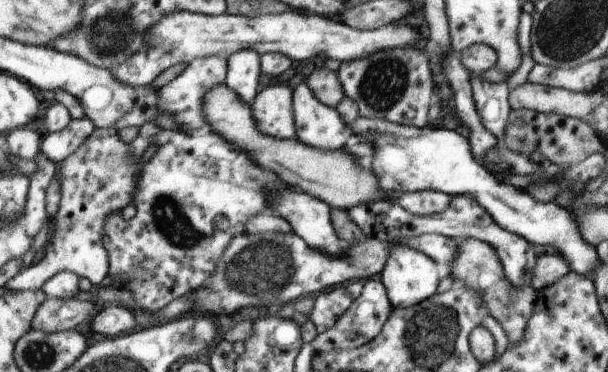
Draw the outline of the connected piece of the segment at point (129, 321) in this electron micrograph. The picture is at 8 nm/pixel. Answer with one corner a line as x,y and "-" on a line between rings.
111,303
106,309
101,309
91,320
91,327
99,337
121,336
135,329
135,318
132,310
121,304

